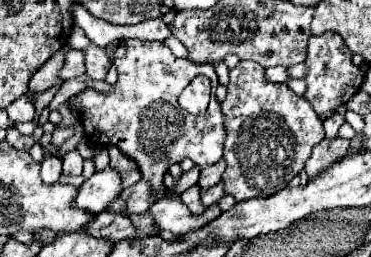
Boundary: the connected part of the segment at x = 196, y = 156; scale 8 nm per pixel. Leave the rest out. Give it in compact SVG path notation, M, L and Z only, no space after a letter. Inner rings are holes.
M121 40L113 54L113 64L117 66L117 86L113 92L103 94L97 90L83 90L73 96L69 104L81 110L83 126L87 138L97 146L117 146L133 158L153 190L165 190L163 174L171 164L191 158L199 168L217 164L223 158L223 114L217 102L215 90L217 75L209 64L195 64L187 58L175 58L173 52L163 42L147 40ZM195 76L207 76L211 80L211 99L207 112L193 116L181 106L177 106L177 96Z

